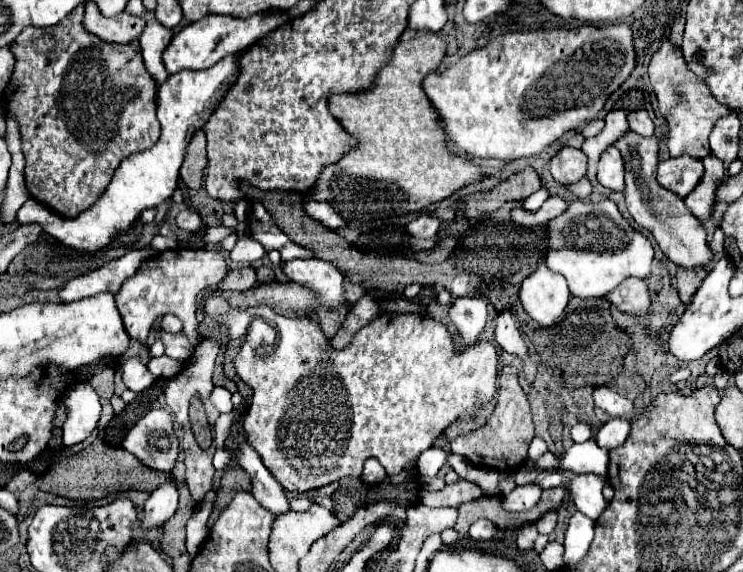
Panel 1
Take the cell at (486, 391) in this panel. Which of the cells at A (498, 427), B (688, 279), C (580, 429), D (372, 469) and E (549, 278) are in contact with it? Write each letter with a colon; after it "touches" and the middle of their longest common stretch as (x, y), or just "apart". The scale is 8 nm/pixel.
A: touches (498, 388)
B: apart
C: apart
D: touches (377, 461)
E: apart

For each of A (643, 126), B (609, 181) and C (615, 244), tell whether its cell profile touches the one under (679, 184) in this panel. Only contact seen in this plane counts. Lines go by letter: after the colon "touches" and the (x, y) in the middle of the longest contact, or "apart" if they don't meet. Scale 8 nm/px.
A: apart
B: apart
C: apart

